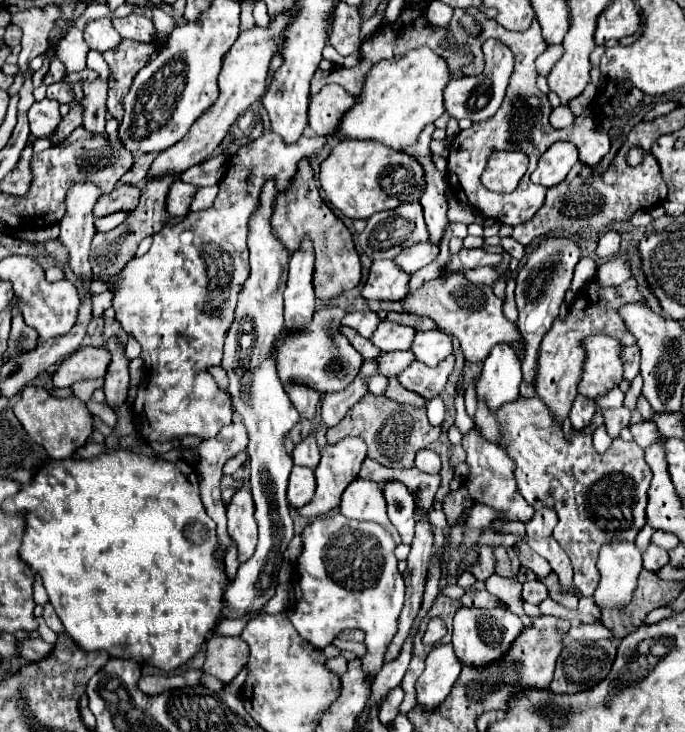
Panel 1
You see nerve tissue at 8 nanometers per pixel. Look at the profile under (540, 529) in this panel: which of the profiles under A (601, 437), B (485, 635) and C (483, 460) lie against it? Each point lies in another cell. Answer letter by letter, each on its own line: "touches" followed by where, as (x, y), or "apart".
A: apart
B: apart
C: touches (530, 518)

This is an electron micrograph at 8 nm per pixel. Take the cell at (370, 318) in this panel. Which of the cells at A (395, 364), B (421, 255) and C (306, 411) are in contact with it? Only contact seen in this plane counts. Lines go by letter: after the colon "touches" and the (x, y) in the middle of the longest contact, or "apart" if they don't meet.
A: apart
B: apart
C: apart

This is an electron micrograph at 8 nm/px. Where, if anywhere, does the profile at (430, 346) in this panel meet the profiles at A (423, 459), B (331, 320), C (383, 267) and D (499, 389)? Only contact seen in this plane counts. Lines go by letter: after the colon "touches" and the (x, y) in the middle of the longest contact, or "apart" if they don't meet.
A: apart
B: apart
C: apart
D: apart

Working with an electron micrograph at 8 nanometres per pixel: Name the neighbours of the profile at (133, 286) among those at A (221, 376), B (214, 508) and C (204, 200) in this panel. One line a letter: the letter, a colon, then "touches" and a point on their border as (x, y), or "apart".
A: touches (214, 378)
B: touches (220, 430)
C: touches (211, 205)

